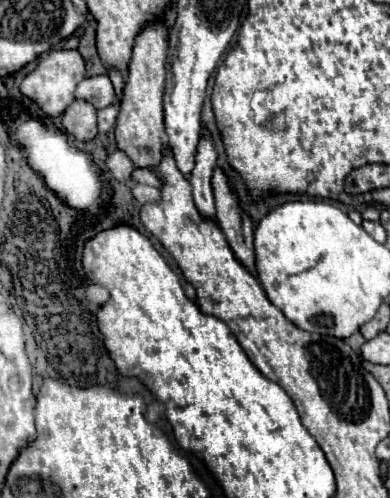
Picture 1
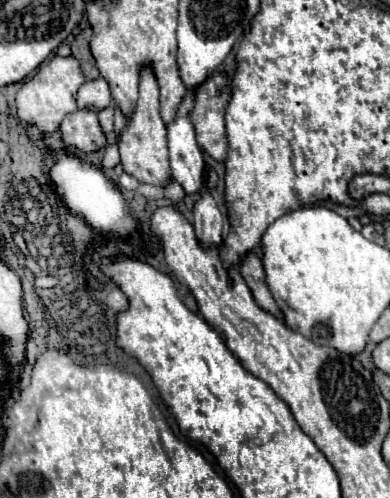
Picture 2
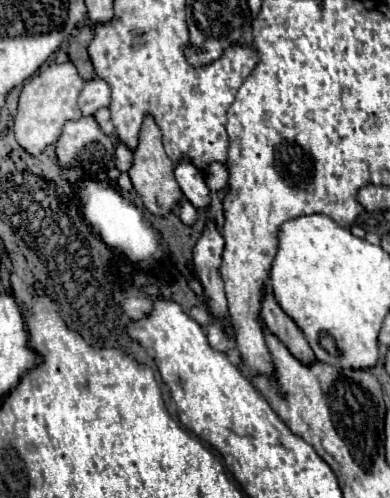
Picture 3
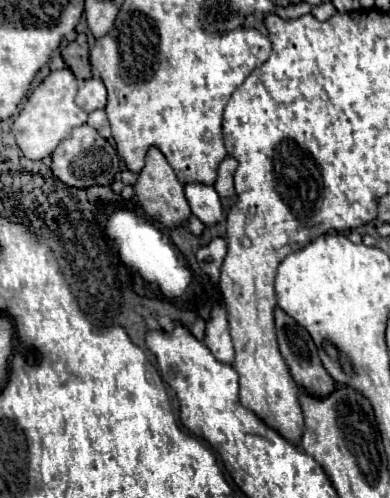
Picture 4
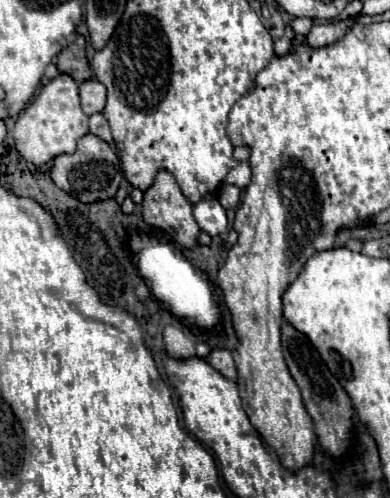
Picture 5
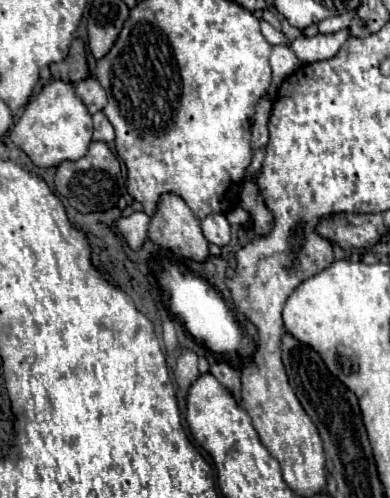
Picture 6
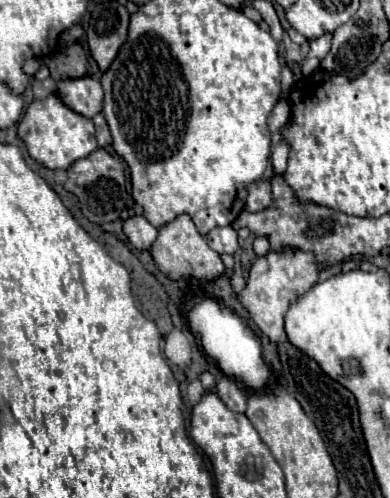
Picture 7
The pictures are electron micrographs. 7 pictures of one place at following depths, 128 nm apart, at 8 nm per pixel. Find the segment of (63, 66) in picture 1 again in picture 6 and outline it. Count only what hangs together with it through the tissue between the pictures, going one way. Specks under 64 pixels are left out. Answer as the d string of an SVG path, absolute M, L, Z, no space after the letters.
M52 80L42 92L24 108L24 114L10 130L12 142L26 152L26 156L40 168L58 166L64 160L78 160L86 154L92 140L92 116L76 96L74 86L64 80Z

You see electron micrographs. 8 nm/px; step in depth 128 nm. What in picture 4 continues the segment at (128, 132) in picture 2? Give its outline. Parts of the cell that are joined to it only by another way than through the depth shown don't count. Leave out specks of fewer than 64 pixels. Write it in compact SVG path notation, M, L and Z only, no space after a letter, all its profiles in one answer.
M150 146L148 154L146 154L146 164L144 168L138 172L138 180L136 180L136 198L140 202L140 206L144 208L144 212L158 224L162 226L168 226L168 228L174 228L174 226L180 226L186 222L186 218L190 218L192 210L184 198L184 188L182 184L178 182L174 170L170 168L170 164L166 162L164 154L156 148L156 146Z

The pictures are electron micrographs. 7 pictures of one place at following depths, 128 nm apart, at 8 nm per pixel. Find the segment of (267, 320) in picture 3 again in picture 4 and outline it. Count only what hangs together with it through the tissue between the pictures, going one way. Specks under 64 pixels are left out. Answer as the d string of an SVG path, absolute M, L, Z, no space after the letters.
M282 308L274 310L274 328L276 328L276 336L278 336L280 354L286 360L286 364L290 368L290 374L296 380L296 384L302 386L302 388L306 388L306 392L310 392L314 396L326 396L326 394L330 394L334 390L334 380L324 370L310 334L300 324L296 324L296 320L292 320Z

